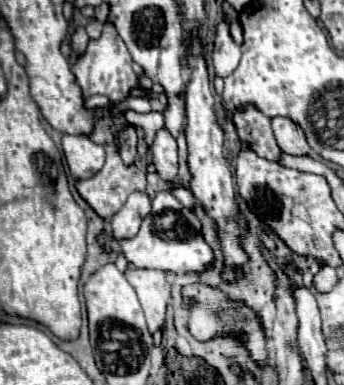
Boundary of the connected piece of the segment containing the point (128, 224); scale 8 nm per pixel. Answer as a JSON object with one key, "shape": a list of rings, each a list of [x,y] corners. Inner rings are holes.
{"shape":[[[134,191],[126,205],[116,213],[112,219],[112,233],[114,237],[130,237],[134,235],[134,225],[140,227],[142,219],[150,213],[152,201],[146,191]]]}

